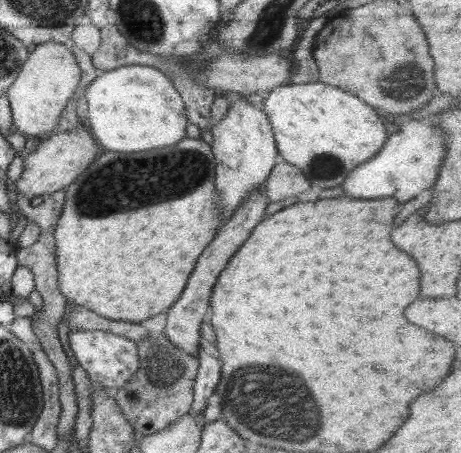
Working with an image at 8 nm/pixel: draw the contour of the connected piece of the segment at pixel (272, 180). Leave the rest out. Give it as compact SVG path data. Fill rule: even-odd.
M288 162L276 164L267 177L265 190L269 202L279 202L285 198L299 196L312 186L309 179Z

